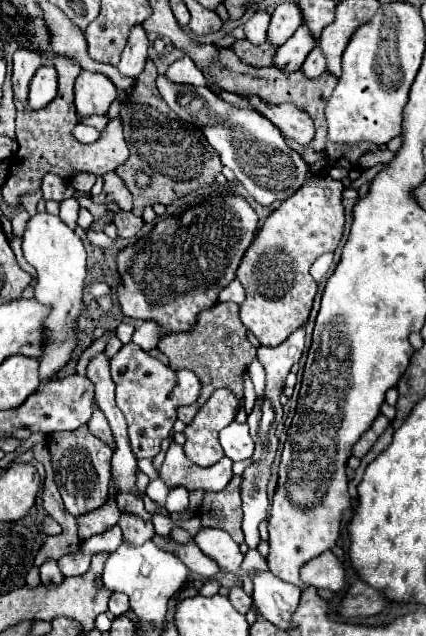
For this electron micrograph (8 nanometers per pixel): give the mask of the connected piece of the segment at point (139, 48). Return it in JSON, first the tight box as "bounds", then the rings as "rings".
{"bounds":[117,26,149,78],"rings":[[[133,26],[121,62],[117,66],[119,72],[129,78],[137,78],[143,72],[143,66],[147,62],[147,50],[149,50],[149,40],[143,26]]]}

